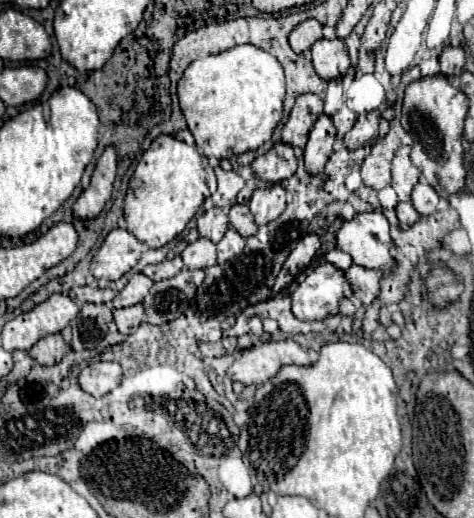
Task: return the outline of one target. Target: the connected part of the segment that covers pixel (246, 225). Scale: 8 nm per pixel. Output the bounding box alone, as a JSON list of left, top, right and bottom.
[230,204,258,238]

